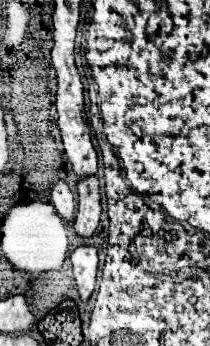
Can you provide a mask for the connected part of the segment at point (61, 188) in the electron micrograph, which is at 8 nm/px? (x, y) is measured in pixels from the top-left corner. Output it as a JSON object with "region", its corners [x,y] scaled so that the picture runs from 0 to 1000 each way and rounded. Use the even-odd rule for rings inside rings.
{"region":[[[300,520],[252,532],[252,543],[243,543],[243,590],[262,595],[262,607],[281,613],[281,624],[300,636],[348,636],[357,630],[357,578],[348,578],[348,561],[338,561],[329,538]]]}

